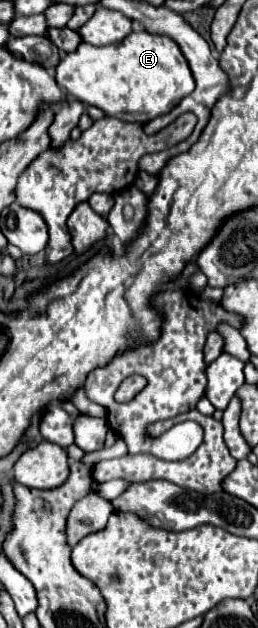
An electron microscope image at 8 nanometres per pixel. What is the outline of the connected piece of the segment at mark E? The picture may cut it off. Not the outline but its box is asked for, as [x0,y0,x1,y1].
[55,31,195,123]

